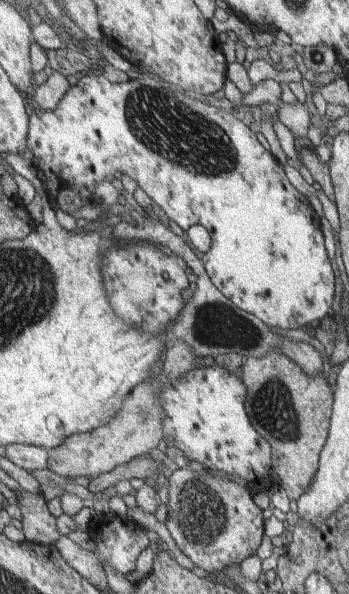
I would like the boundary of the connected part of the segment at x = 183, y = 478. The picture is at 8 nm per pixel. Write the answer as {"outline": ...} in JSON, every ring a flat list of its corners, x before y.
{"outline":[[177,468,169,484,172,500,168,506,167,528,174,534,179,548,200,568,222,574,222,570,240,566,257,554,266,540,266,519,246,486,226,476,187,468]]}

